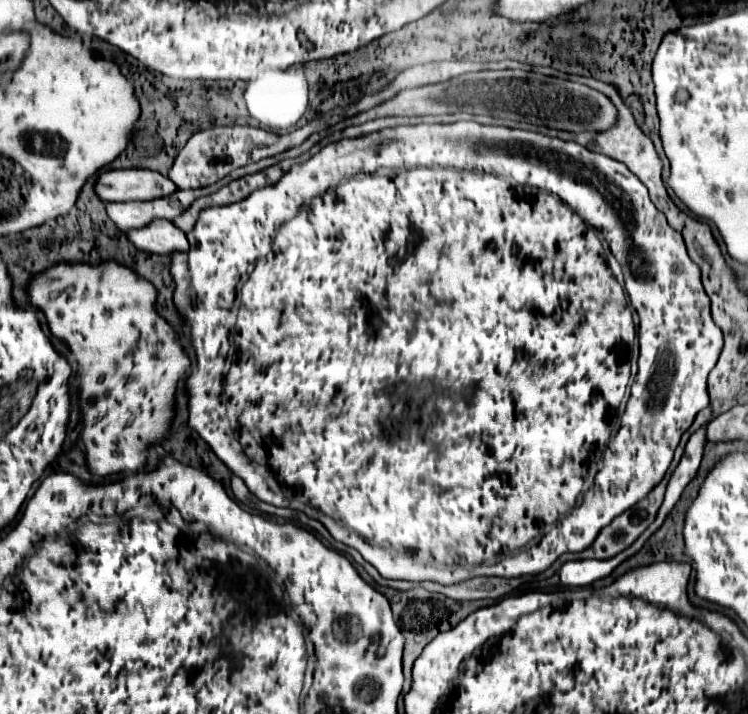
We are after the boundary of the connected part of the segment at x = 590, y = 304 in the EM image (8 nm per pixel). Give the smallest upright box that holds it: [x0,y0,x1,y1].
[169,123,723,585]

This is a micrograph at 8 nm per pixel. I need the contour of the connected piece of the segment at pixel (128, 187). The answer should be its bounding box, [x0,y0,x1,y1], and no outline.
[95,169,177,201]

